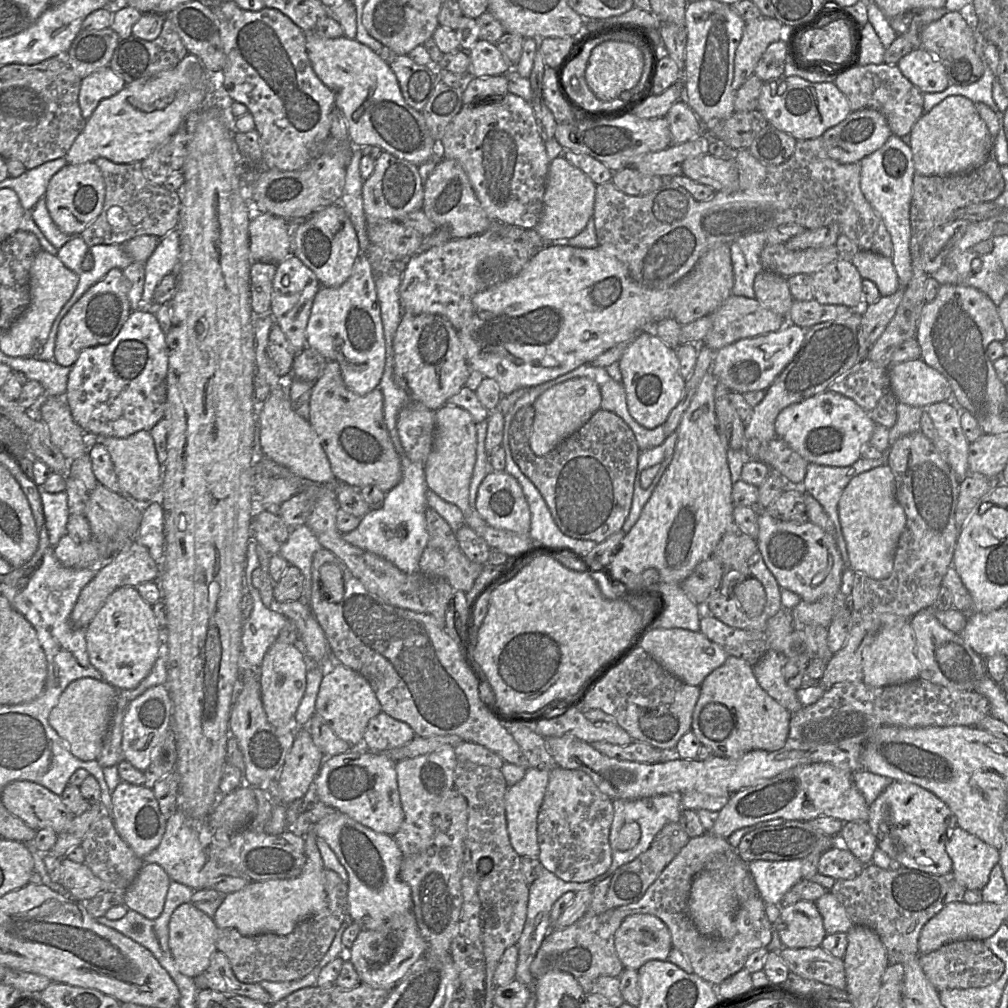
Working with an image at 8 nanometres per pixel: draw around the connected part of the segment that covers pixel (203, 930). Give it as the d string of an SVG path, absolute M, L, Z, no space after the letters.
M183 903L175 909L169 921L169 948L180 972L195 978L209 966L216 952L217 926L213 918L200 911L193 903Z

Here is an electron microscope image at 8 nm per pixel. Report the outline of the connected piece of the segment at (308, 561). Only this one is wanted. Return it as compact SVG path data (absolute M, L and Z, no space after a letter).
M306 526L292 528L288 539L279 550L279 555L300 570L304 577L300 601L309 605L311 599L312 561L314 554L322 548L312 530Z

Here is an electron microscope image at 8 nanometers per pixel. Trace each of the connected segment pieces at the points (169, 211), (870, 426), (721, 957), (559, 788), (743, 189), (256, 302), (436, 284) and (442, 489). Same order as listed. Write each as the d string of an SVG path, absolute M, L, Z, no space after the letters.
M99 157L94 163L104 178L105 200L100 215L80 234L87 245L123 245L128 240L141 235L162 238L178 227L180 192L169 191L163 185L150 183L143 174L141 162L116 164Z
M830 390L811 396L801 402L783 408L775 419L776 438L786 441L789 446L808 462L827 466L851 466L861 458L861 449L870 443L876 423L852 399Z
M711 833L690 838L639 901L616 908L621 918L634 914L651 914L658 917L670 932L672 948L679 949L692 965L693 972L712 985L720 985L728 977L743 969L748 956L760 948L765 948L772 938L773 924L765 914L765 903L760 893L740 904L733 919L731 937L703 935L691 919L688 912L688 898L694 877L709 863L717 860L734 860L735 855L739 856L736 848L725 838Z
M558 766L550 771L543 803L537 817L538 860L541 865L565 882L587 882L604 874L611 864L609 832L613 820L613 805L602 793L591 777L579 770L563 769Z
M822 137L797 140L792 156L780 165L764 164L746 148L736 151L734 159L738 168L739 190L732 193L716 192L705 201L695 200L685 188L675 183L665 182L657 190L642 196L627 195L612 182L597 185L593 217L598 245L616 256L633 280L652 289L675 285L712 248L731 244L752 233L767 232L782 224L799 224L805 229L814 230L837 223L840 234L847 236L857 250L892 258L890 234L860 189L860 163L841 164L830 158Z
M252 261L250 267L250 304L255 316L270 313L273 279L277 263Z
M493 222L482 234L450 239L407 258L399 288L403 313L439 315L446 318L457 331L467 326L473 316L473 297L516 276L538 251L518 241L526 229L531 228Z
M444 405L435 416L435 432L432 450L424 465L427 486L442 500L456 505L462 512L465 524L483 536L489 526L476 507L469 504L469 486L476 461L476 422L461 407Z

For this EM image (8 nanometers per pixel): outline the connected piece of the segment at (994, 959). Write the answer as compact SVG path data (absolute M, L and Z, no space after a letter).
M977 939L945 944L931 953L920 954L919 961L925 976L938 992L988 986L1001 977L1005 968L1003 961L993 954L984 941Z

